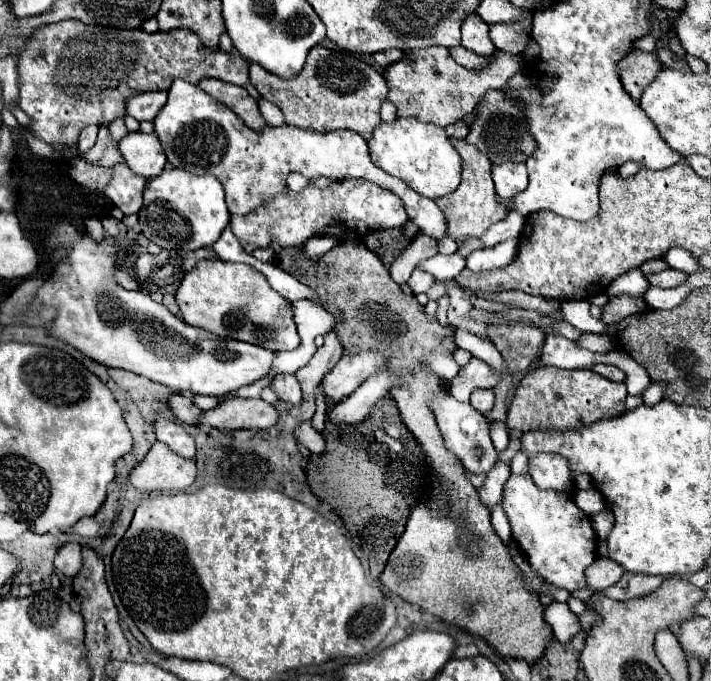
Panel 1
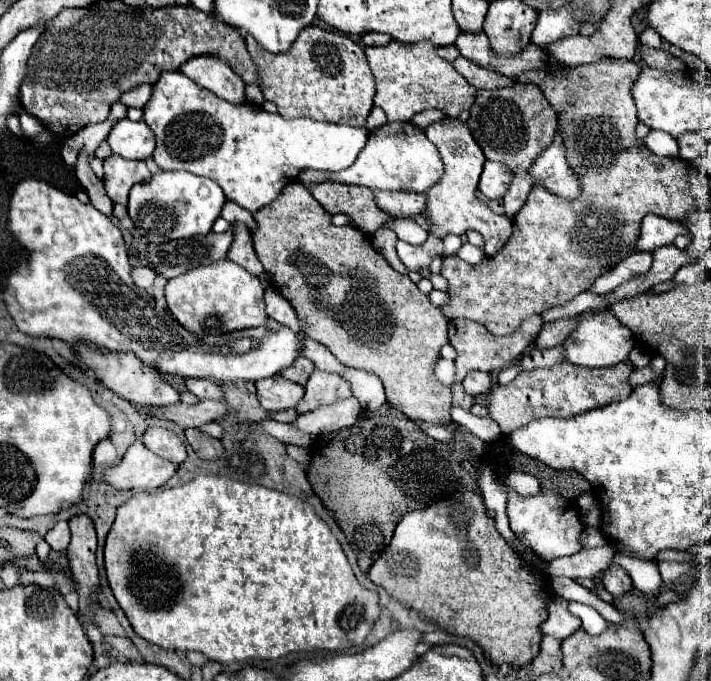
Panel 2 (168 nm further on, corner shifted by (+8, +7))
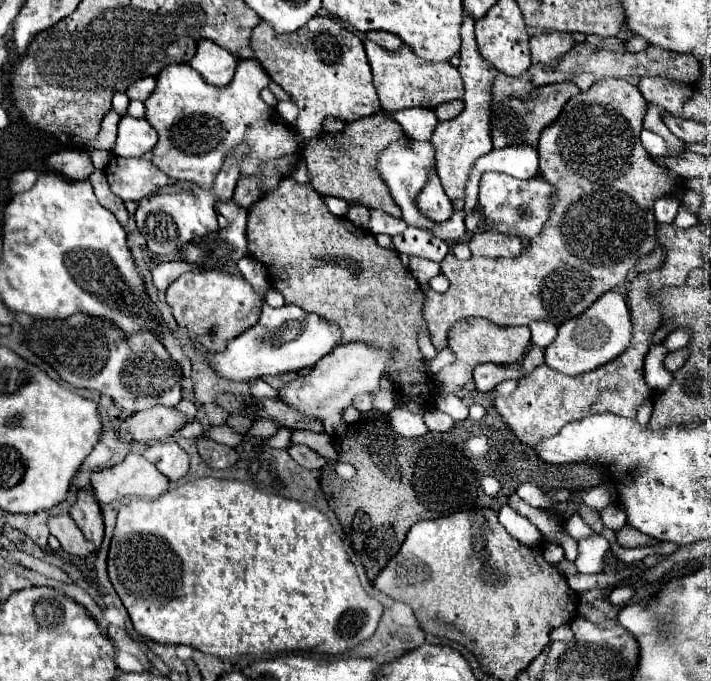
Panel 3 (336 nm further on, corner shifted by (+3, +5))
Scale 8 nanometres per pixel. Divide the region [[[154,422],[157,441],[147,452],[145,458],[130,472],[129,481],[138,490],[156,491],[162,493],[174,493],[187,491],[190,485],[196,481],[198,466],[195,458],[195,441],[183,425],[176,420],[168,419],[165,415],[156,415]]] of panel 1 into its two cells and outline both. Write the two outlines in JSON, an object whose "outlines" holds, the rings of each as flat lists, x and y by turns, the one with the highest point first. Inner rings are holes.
{"outlines":[[[156,415,156,421,154,422,155,435,157,440,163,444,168,445,168,448,172,449,172,452,177,453,183,458,195,458,195,441,183,425,179,425,176,420,168,419,165,415]],[[157,440,128,478,143,492,174,493,187,491,196,481,196,474,196,459,180,457,168,445]]]}

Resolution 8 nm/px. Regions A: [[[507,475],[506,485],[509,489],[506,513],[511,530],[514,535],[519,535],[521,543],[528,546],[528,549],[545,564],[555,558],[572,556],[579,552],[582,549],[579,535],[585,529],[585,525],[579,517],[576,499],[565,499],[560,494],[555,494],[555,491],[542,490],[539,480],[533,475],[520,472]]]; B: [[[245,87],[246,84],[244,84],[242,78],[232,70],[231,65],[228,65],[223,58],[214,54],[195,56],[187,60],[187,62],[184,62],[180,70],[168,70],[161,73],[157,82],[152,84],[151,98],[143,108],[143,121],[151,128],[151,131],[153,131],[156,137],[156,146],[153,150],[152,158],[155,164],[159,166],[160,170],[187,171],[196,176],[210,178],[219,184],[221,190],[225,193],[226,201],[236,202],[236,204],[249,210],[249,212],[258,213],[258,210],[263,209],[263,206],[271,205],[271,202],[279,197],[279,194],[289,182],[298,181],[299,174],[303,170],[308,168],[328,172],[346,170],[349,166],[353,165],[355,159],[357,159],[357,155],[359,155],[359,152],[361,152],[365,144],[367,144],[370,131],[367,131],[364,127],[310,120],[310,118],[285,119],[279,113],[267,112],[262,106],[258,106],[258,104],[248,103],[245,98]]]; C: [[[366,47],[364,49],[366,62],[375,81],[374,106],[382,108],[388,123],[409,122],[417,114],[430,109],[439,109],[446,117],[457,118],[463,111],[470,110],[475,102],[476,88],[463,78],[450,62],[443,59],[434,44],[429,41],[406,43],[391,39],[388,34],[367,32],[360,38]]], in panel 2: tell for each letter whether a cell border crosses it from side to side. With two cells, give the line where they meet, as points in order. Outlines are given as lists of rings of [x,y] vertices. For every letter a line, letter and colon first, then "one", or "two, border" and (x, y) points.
A: two, border (509, 488), (523, 496), (533, 495), (542, 490)
B: two, border (179, 70), (202, 87), (223, 99), (235, 103), (246, 100)
C: two, border (392, 39), (387, 45), (366, 47)

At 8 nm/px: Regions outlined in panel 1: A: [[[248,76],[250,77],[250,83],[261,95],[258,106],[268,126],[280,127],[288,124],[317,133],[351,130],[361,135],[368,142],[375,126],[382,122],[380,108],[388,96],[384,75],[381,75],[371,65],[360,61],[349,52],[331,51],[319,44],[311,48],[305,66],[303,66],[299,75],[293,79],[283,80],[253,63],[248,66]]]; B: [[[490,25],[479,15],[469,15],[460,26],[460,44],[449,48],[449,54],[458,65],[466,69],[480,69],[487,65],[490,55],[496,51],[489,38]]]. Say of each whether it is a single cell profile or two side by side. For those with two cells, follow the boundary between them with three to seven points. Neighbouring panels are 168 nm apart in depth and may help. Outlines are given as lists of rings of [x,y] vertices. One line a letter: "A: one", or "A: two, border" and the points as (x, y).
A: two, border (261, 97), (270, 100), (279, 109), (286, 123)
B: two, border (459, 44), (480, 56), (489, 57)

